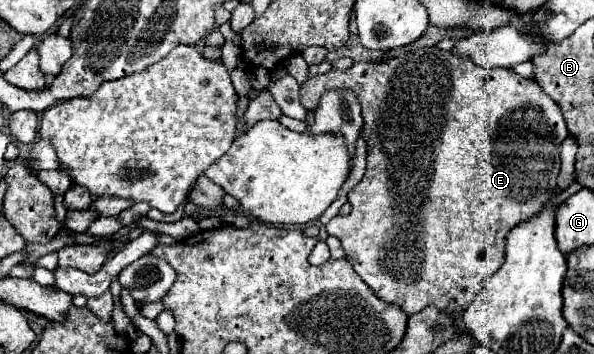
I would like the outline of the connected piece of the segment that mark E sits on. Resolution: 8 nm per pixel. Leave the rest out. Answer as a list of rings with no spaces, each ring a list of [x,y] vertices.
[[[436,46],[406,52],[404,56],[396,56],[379,64],[354,63],[348,72],[334,70],[334,72],[314,76],[300,88],[302,106],[312,112],[316,108],[318,98],[330,88],[350,88],[354,90],[354,94],[362,104],[362,118],[364,118],[362,130],[368,144],[368,168],[364,178],[348,192],[348,202],[352,204],[352,212],[348,216],[336,216],[334,220],[330,220],[324,226],[326,232],[330,236],[336,236],[342,242],[346,258],[350,260],[354,270],[378,294],[378,298],[384,298],[384,302],[402,306],[406,314],[416,314],[428,304],[434,304],[446,312],[462,314],[462,310],[468,308],[472,298],[484,288],[488,278],[492,278],[496,270],[502,266],[508,232],[518,224],[524,224],[530,218],[538,216],[556,190],[556,178],[560,170],[560,148],[562,148],[562,140],[568,136],[560,106],[550,96],[546,96],[536,82],[528,78],[508,72],[506,68],[490,70],[490,68],[476,66],[472,60],[458,58],[452,52],[440,52],[440,48]]]

